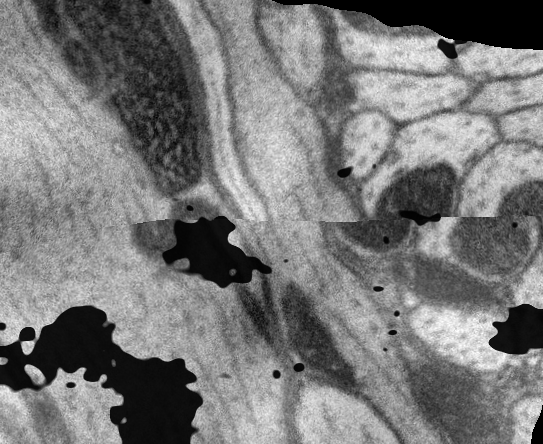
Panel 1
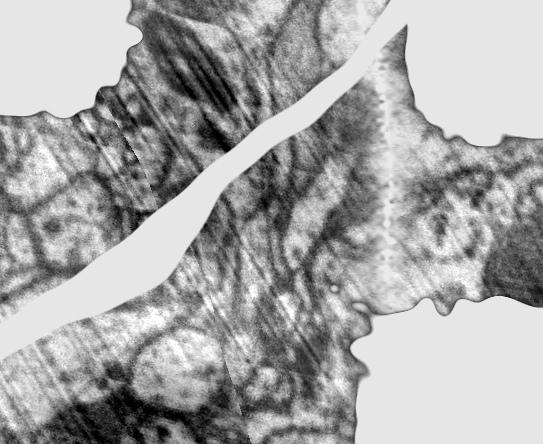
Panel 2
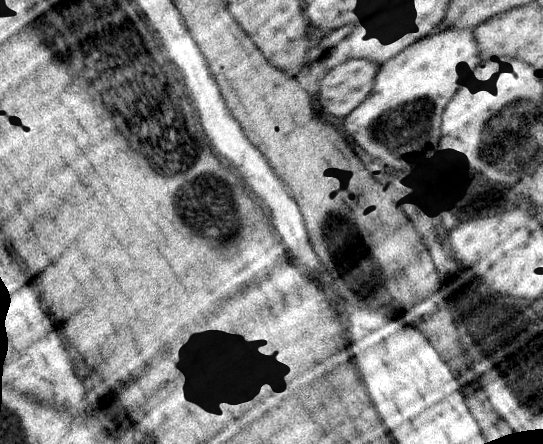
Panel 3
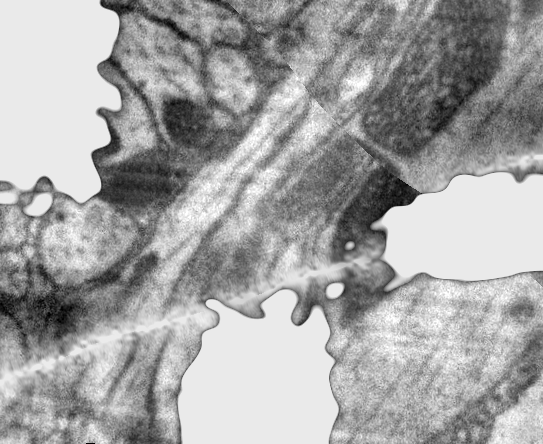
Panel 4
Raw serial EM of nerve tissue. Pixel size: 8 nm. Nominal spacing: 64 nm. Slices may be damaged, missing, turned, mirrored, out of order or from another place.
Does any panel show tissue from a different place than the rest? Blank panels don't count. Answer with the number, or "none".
2

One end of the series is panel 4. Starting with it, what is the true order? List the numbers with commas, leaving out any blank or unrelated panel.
4, 3, 1

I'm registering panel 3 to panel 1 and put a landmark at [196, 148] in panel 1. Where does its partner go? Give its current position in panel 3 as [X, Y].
[187, 128]

